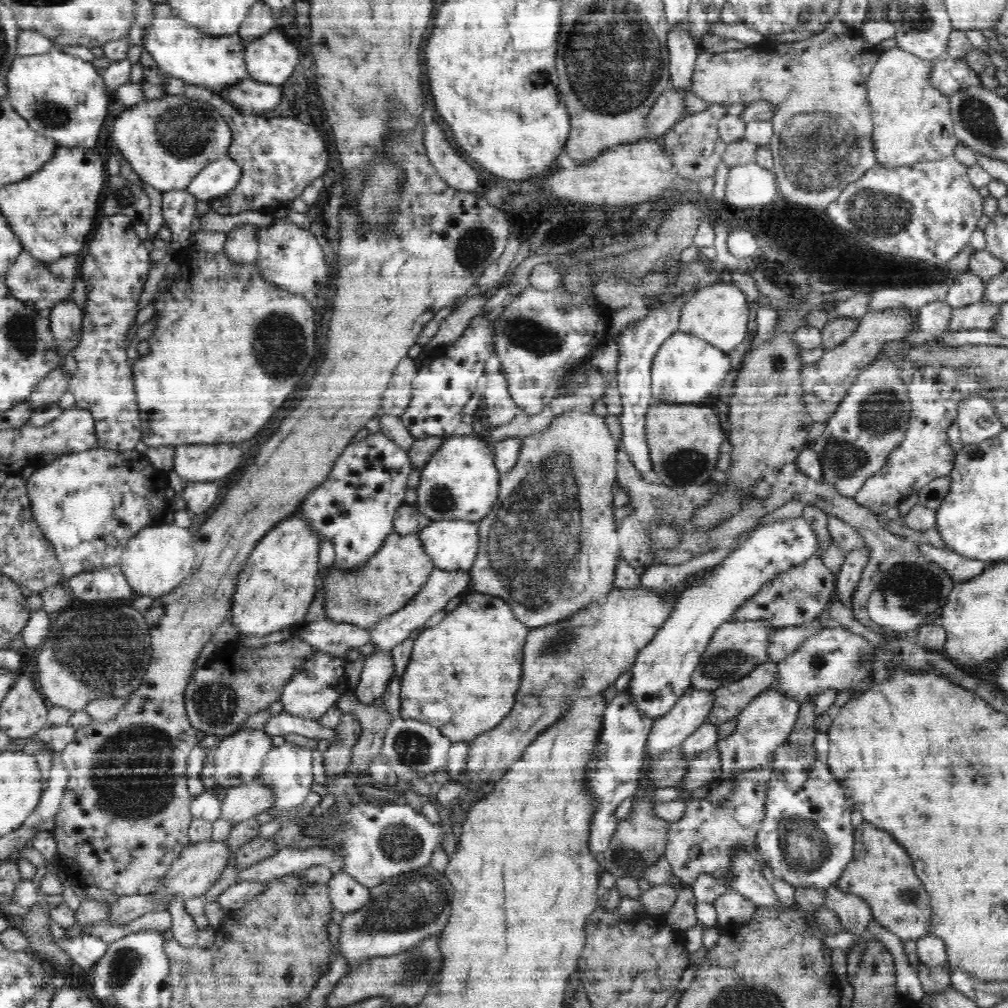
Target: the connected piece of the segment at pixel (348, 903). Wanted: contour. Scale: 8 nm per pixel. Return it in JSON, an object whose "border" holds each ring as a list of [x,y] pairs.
{"border":[[[344,871],[334,873],[327,885],[330,902],[341,914],[362,912],[372,900],[370,889]]]}

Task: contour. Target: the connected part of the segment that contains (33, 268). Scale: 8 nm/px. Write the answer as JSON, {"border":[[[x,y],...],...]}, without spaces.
{"border":[[[22,250],[17,261],[13,262],[8,272],[4,275],[5,283],[9,286],[14,298],[25,302],[29,308],[44,313],[49,312],[54,306],[61,304],[64,300],[72,298],[74,280],[78,278],[79,259],[73,257],[62,257],[56,264],[46,266],[39,264],[27,250]]]}

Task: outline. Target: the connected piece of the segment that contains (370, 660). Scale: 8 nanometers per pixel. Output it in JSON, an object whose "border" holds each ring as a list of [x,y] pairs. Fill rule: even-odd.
{"border":[[[391,650],[365,653],[359,683],[356,690],[351,692],[354,692],[360,702],[370,705],[376,698],[380,698],[384,688],[388,688],[394,672]]]}

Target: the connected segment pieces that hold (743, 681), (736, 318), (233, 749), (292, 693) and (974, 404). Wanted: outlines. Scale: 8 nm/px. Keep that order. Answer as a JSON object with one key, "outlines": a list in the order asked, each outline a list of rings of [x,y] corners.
{"outlines":[[[[768,661],[764,665],[758,665],[752,673],[734,681],[732,685],[713,690],[714,706],[706,723],[719,725],[736,718],[754,700],[754,696],[764,692],[776,678],[777,663]]],[[[714,282],[713,285],[695,290],[694,296],[682,306],[678,331],[703,338],[720,350],[728,352],[736,348],[737,344],[742,344],[746,340],[745,336],[749,335],[748,314],[748,302],[740,288]]],[[[251,728],[237,729],[231,736],[222,738],[218,746],[206,750],[214,758],[214,774],[220,788],[226,790],[245,785],[260,776],[261,769],[265,766],[265,760],[270,749],[273,747],[272,740],[263,730]]],[[[317,650],[316,656],[310,656],[305,661],[304,669],[297,673],[289,682],[286,682],[281,697],[283,710],[290,716],[320,720],[330,708],[336,707],[338,698],[349,691],[346,679],[343,658],[336,658]]],[[[970,396],[962,402],[956,424],[963,444],[982,442],[1006,428],[995,416],[995,406],[991,401],[980,396]]]]}

